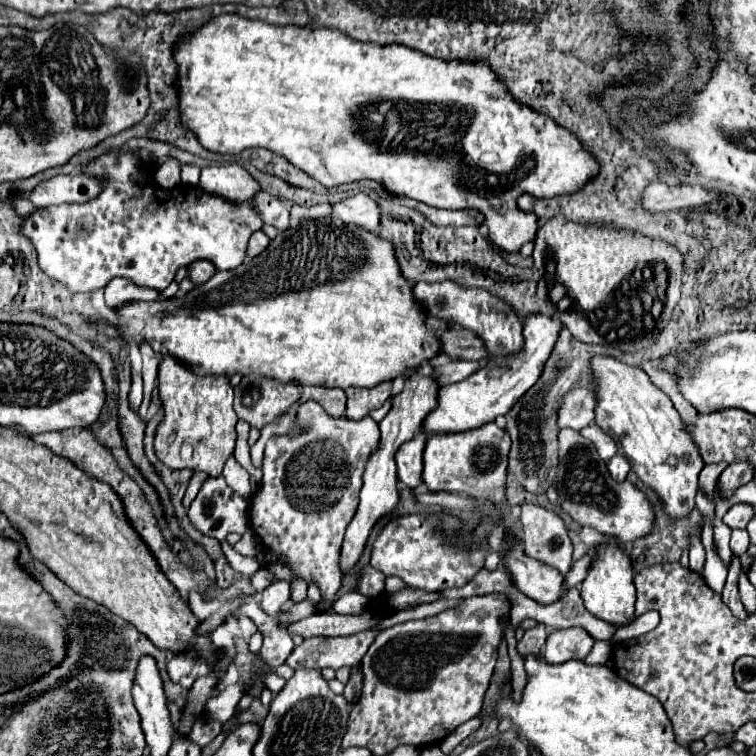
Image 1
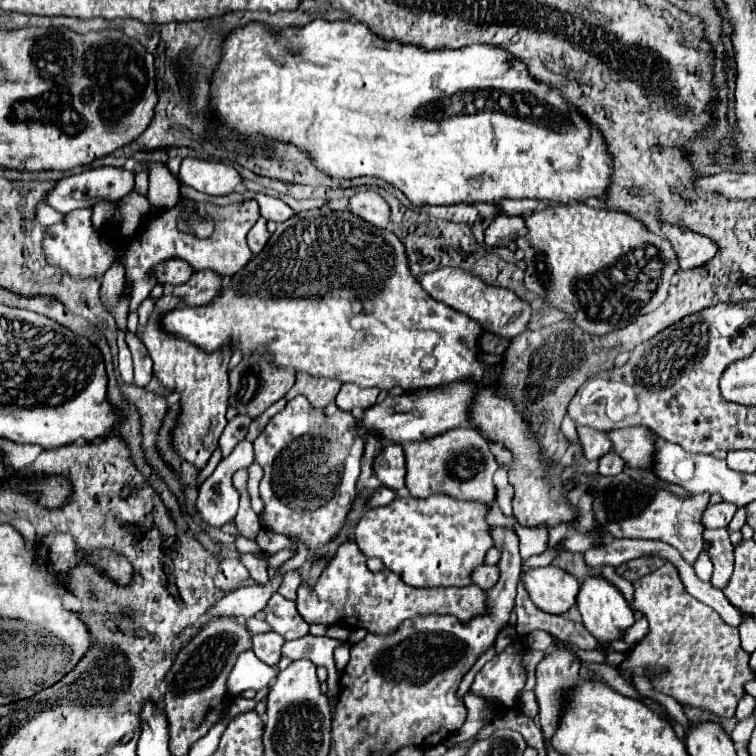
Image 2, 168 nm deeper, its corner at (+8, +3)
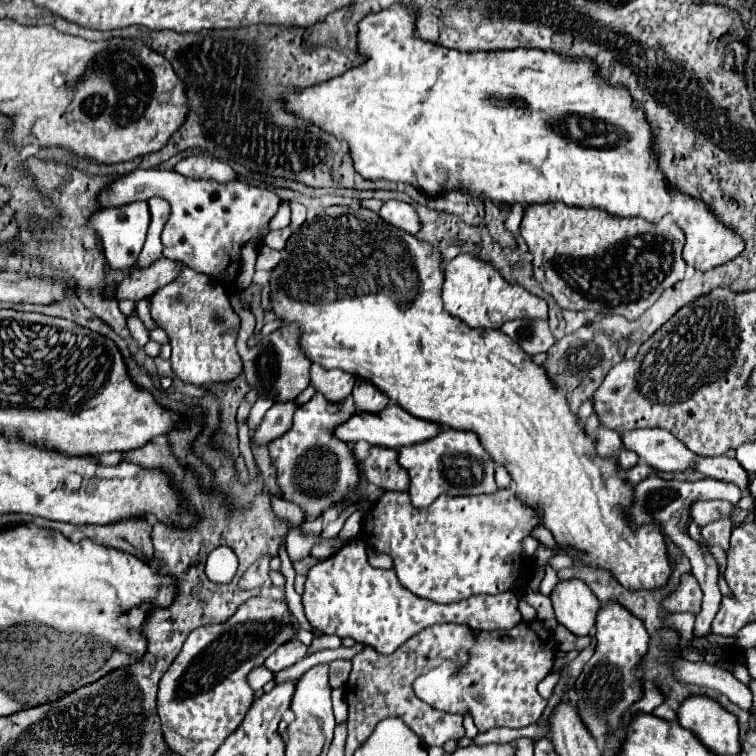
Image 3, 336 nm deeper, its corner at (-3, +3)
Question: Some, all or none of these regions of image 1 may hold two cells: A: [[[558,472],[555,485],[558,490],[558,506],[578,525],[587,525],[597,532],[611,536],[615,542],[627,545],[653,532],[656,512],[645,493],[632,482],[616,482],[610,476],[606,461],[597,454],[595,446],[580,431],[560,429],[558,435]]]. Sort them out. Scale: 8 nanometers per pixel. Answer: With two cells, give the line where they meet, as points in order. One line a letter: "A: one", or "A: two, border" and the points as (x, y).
A: one

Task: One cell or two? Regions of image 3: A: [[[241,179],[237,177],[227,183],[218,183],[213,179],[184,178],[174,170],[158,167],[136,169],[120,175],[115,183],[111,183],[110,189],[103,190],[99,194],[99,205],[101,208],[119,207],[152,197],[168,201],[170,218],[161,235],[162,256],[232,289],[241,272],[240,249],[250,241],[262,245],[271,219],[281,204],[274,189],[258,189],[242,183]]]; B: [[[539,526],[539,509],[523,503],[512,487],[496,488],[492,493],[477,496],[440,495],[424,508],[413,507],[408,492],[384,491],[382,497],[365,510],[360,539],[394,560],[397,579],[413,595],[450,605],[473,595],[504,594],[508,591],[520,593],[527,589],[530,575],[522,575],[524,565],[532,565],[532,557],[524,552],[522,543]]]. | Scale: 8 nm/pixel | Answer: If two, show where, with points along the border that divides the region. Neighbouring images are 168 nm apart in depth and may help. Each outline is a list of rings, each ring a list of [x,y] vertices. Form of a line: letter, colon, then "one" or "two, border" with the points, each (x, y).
A: one
B: one

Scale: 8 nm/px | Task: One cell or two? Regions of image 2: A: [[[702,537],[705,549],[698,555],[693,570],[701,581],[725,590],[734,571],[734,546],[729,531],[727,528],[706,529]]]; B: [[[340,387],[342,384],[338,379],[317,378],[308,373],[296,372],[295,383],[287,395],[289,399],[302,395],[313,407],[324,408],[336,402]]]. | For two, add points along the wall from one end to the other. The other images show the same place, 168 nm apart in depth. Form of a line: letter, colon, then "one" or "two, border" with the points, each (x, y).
A: two, border (704, 549), (708, 552), (713, 565), (710, 581)
B: one

